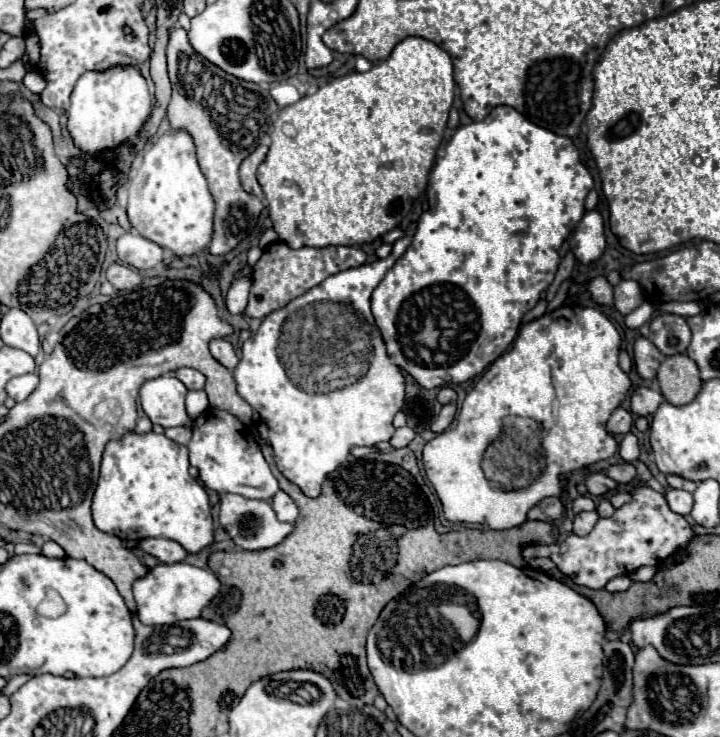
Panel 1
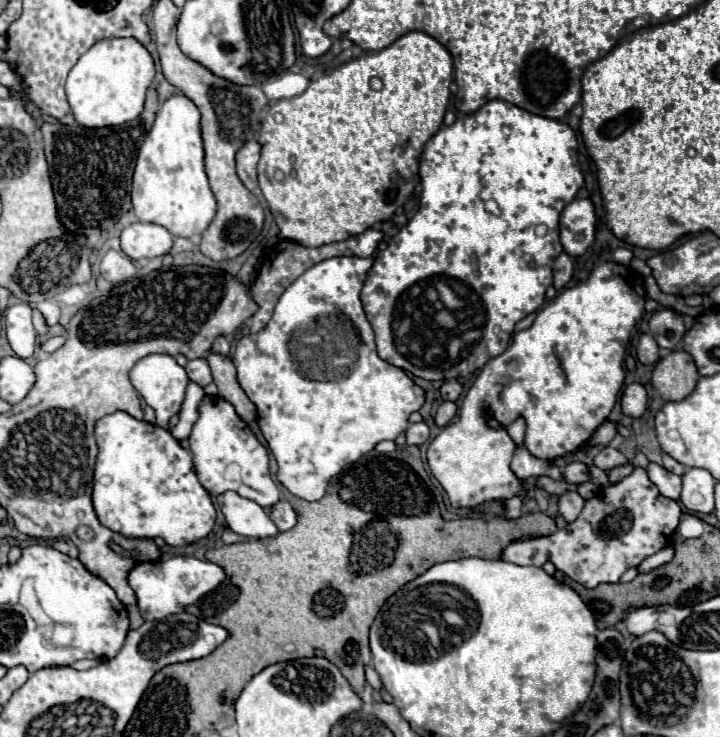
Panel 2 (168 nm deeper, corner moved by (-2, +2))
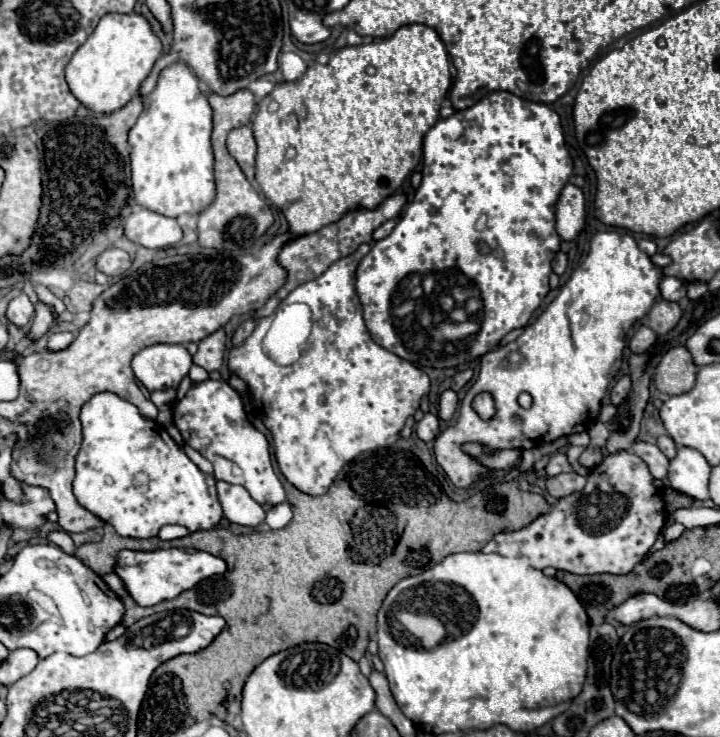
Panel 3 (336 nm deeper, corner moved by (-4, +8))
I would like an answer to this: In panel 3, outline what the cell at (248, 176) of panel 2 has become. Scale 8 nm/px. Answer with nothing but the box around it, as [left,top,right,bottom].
[228,126,256,182]

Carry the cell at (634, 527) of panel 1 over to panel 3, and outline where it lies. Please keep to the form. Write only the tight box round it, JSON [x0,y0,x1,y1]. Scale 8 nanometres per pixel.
[482,452,666,574]

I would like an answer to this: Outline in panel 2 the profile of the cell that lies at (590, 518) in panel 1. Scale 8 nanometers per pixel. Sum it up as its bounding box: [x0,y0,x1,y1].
[558,490,584,522]

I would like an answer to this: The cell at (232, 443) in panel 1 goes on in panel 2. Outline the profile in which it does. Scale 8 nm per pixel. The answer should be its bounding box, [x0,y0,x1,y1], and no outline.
[190,396,280,508]

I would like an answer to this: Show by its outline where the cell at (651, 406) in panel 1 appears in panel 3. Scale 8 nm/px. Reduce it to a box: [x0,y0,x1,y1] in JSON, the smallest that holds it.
[610,376,632,406]

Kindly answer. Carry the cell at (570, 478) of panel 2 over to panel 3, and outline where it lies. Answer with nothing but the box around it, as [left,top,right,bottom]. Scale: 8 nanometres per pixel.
[546,452,572,476]

